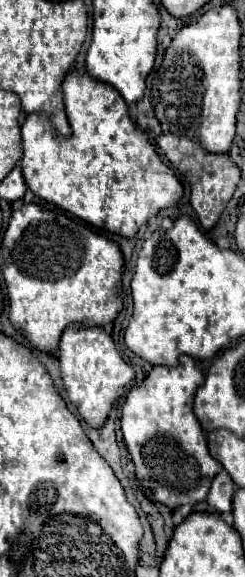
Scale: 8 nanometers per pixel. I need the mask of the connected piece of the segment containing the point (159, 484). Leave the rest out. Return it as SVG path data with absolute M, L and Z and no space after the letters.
M179 357L179 363L177 367L153 367L145 381L129 391L121 417L121 431L139 483L169 509L205 501L213 477L223 469L209 455L207 437L193 413L193 397L205 377L195 359Z

